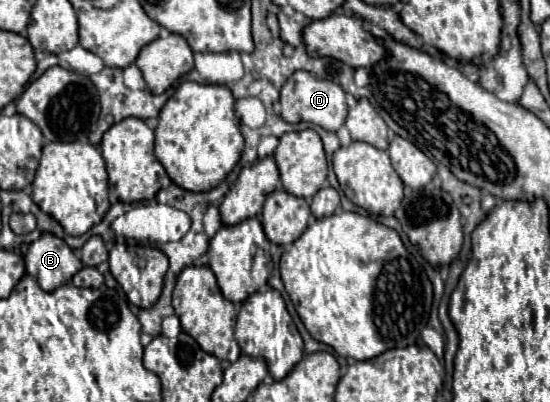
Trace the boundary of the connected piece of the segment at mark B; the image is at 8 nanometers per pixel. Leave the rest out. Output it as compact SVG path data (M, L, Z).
M42 232L42 236L30 244L24 262L26 272L34 276L46 292L66 284L82 268L72 248L50 232Z

